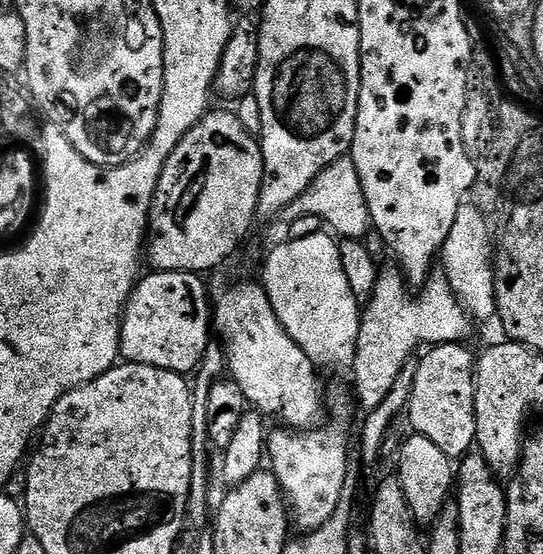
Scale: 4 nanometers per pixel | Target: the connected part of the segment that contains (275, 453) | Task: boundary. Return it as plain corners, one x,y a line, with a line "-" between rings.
330,425
319,433
299,431
289,427
274,427
266,439
265,456
269,472
274,474
288,506
291,526
303,534
314,533
337,511
343,490
348,442
338,425

